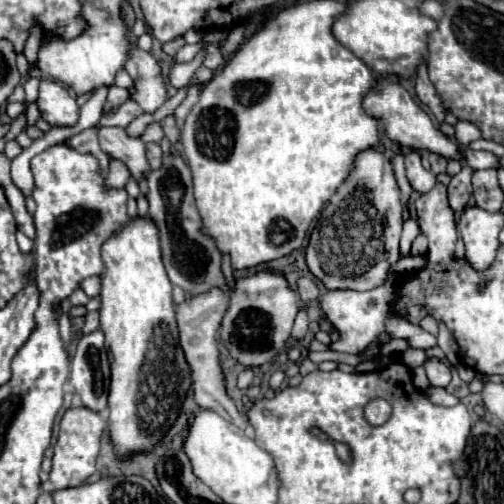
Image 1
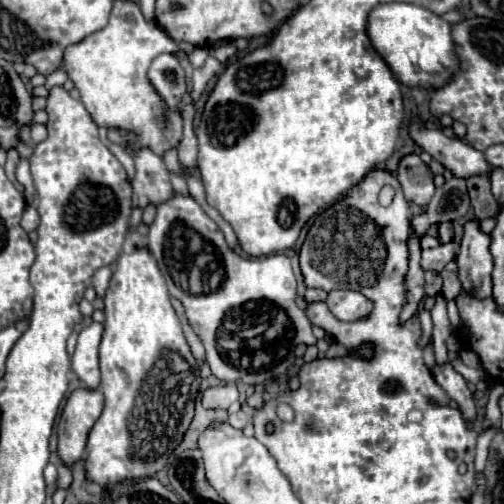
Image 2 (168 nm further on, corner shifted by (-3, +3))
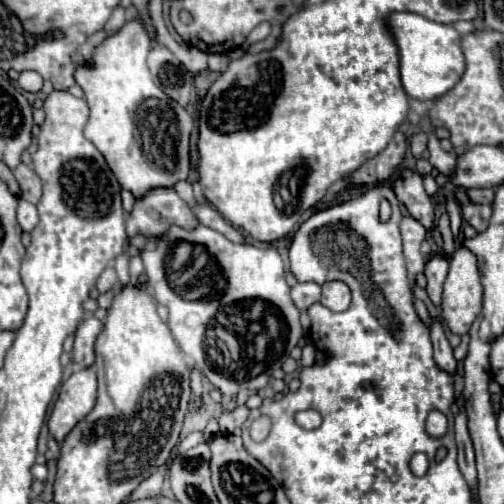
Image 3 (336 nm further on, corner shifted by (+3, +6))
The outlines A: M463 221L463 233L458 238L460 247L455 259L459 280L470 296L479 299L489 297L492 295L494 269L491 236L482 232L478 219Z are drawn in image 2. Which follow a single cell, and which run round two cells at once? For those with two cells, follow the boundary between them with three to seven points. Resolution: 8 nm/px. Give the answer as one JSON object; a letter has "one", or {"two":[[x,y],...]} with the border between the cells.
{"A":"one"}

